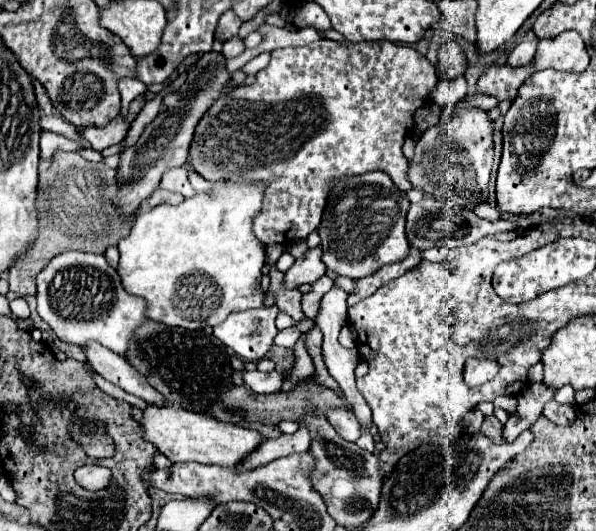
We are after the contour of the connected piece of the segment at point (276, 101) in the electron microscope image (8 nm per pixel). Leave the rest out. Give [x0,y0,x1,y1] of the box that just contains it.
[187,39,437,245]

